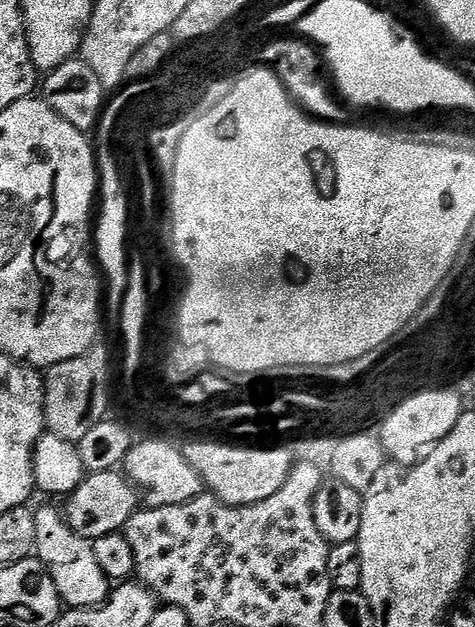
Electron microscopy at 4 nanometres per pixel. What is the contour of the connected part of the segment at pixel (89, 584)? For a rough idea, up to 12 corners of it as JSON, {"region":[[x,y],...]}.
{"region":[[58,507],[35,509],[35,559],[68,608],[96,608],[110,581]]}

